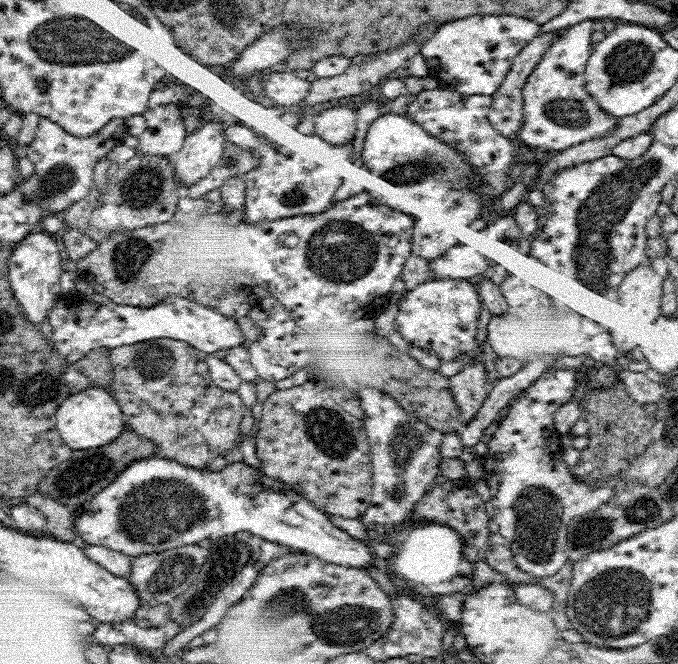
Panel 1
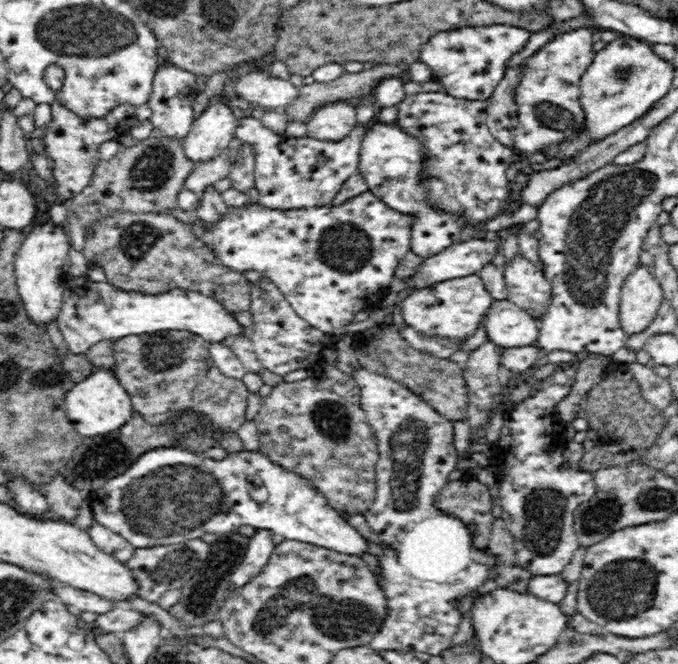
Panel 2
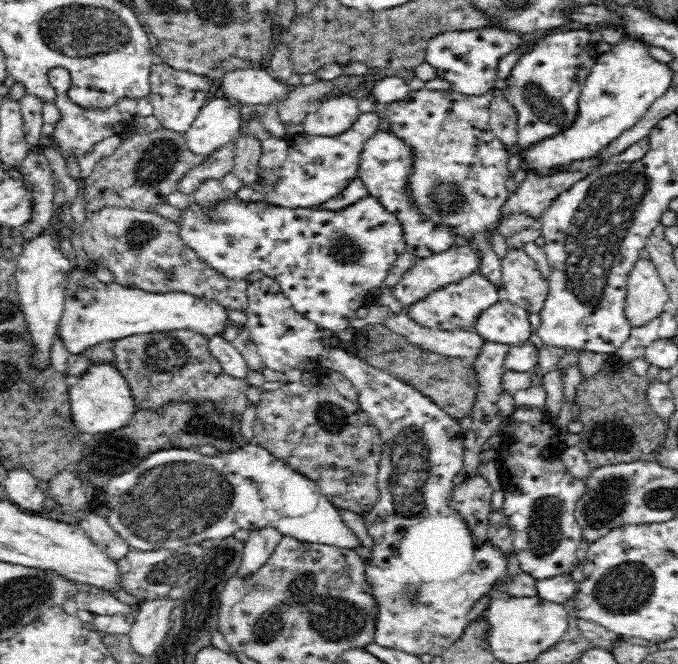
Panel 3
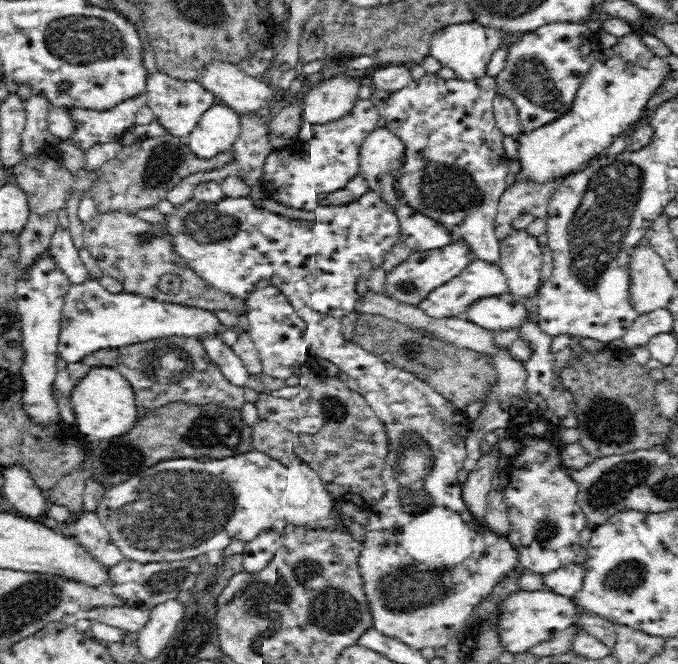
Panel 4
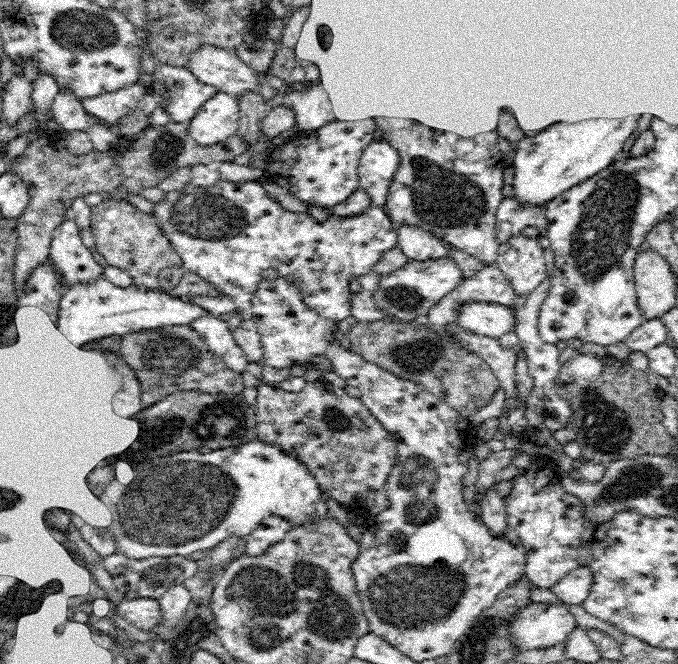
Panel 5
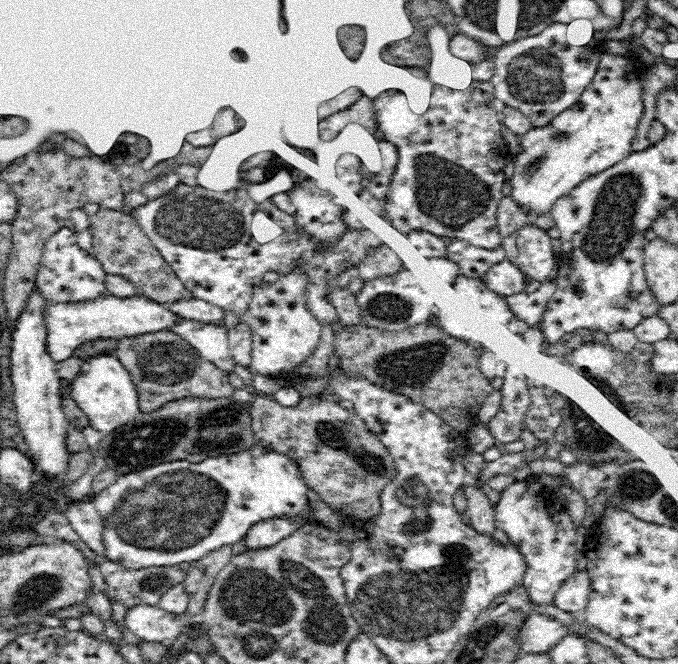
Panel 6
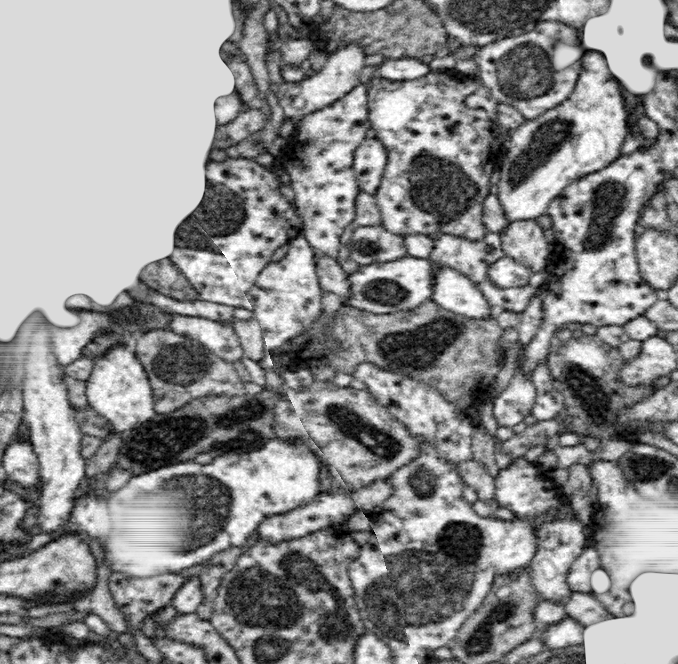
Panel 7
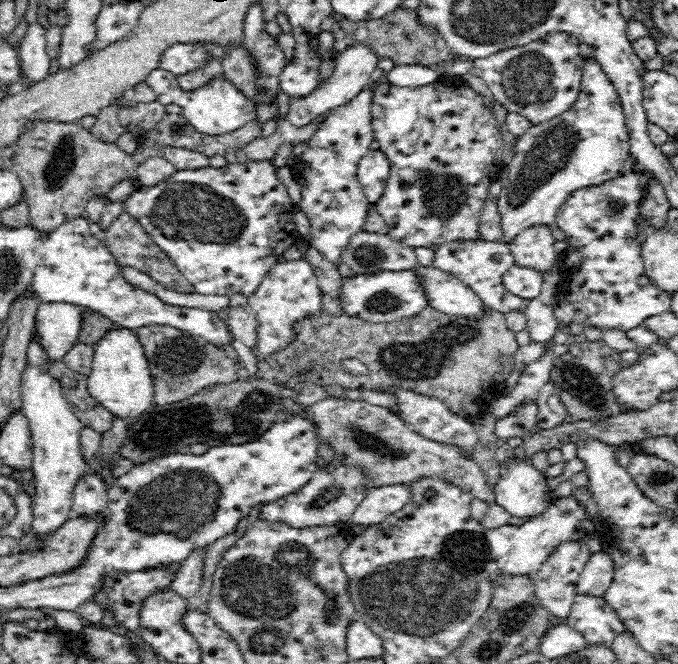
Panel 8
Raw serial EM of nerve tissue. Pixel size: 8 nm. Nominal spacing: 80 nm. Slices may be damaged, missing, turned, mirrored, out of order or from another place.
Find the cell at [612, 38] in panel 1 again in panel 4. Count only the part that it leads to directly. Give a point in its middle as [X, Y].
[611, 99]

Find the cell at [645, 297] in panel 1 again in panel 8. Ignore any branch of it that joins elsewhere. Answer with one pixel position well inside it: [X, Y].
[667, 257]

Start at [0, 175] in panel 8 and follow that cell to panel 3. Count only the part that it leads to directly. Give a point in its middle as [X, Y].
[10, 202]

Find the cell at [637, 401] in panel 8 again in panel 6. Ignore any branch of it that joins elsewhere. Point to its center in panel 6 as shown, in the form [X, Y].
[669, 355]

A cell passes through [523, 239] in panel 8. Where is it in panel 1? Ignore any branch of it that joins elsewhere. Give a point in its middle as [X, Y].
[526, 301]

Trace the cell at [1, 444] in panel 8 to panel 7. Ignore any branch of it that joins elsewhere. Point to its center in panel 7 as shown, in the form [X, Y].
[21, 464]

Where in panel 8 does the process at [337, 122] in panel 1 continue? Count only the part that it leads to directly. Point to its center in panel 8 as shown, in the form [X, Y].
[353, 72]

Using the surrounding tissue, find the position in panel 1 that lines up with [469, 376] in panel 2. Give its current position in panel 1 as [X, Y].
[464, 384]

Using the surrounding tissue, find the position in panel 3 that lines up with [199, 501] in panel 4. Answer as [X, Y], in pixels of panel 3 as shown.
[199, 492]

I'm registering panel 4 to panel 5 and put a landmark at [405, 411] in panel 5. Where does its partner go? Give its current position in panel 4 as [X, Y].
[405, 402]

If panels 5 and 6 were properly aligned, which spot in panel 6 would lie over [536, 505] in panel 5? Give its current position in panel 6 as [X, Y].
[528, 514]

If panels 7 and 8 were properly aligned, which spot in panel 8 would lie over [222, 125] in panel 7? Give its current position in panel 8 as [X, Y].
[226, 134]

